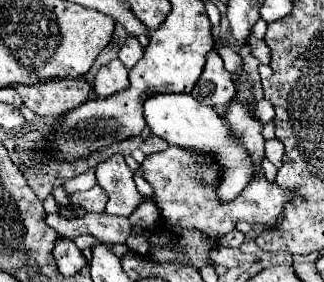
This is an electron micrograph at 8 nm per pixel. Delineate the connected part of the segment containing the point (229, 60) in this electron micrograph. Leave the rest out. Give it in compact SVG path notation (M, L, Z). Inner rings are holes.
M219 40L215 42L215 50L219 50L219 54L225 62L225 68L233 74L235 68L239 68L239 64L241 64L241 56L231 46L223 46L223 42L219 42Z

